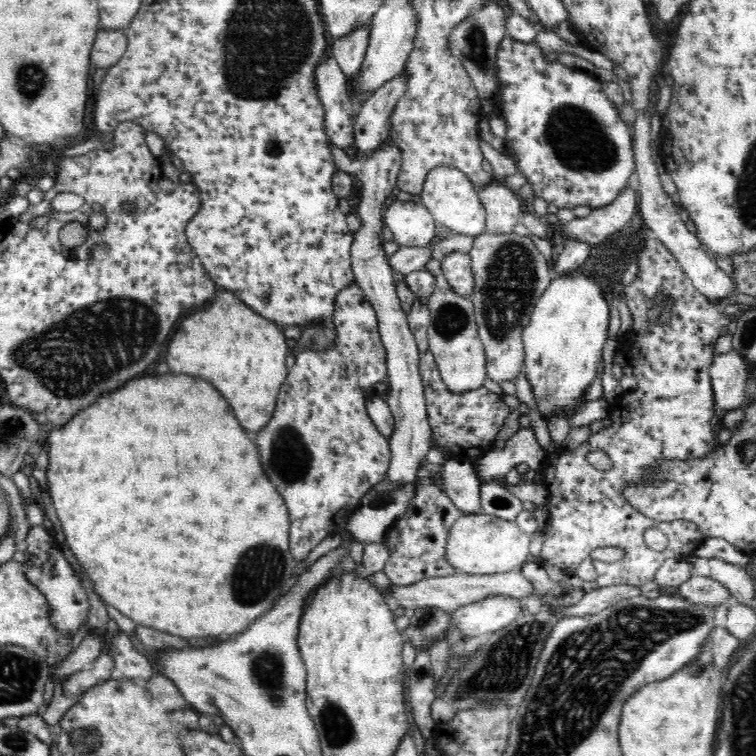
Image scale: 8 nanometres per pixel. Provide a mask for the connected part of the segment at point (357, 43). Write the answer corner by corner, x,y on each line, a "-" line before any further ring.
368,26
358,27
348,33
348,36
332,42
331,56
336,59
348,79
353,79
359,72
361,60
368,48
369,32

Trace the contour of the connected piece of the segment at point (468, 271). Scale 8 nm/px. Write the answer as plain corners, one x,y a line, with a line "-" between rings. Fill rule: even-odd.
448,252
441,260
441,270
450,288
458,296
469,298
474,290
474,273
471,268
471,256
466,253

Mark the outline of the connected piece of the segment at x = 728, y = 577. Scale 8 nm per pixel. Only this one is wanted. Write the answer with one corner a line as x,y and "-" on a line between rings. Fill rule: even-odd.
718,558
708,559
710,573
708,577
725,586
734,602
744,606
755,605
755,581
738,566
723,562

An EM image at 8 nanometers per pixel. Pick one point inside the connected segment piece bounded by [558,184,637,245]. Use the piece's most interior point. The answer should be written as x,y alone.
603,221

